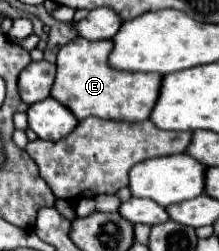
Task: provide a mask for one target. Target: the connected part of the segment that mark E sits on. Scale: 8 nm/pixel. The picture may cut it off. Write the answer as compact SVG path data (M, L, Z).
M76 37L74 41L60 47L56 59L58 73L50 95L62 105L66 105L78 117L78 121L90 115L126 123L146 121L156 103L162 77L158 73L114 71L108 65L110 51L112 41L88 41L82 37Z

